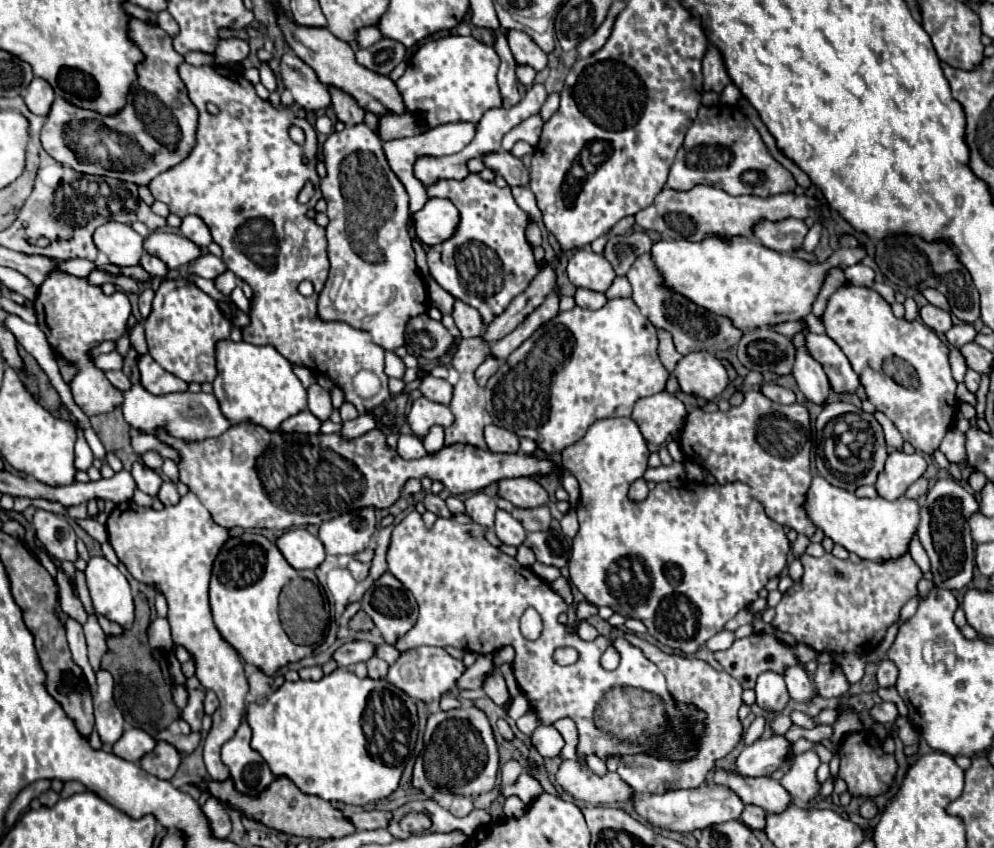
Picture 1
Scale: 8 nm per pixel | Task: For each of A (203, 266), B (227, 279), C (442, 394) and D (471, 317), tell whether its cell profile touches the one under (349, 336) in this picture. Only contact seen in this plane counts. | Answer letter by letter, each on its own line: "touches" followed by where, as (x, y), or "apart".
A: touches (224, 263)
B: touches (234, 274)
C: apart
D: apart

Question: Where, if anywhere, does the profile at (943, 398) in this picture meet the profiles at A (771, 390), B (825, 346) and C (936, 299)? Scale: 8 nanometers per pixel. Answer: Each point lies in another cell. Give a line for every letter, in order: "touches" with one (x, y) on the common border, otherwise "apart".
A: apart
B: touches (846, 356)
C: apart

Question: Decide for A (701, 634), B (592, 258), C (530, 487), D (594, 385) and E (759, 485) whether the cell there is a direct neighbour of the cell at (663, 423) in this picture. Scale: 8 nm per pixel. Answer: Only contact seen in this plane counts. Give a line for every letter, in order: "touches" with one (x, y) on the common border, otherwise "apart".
A: touches (639, 429)
B: apart
C: apart
D: touches (642, 397)
E: touches (684, 421)

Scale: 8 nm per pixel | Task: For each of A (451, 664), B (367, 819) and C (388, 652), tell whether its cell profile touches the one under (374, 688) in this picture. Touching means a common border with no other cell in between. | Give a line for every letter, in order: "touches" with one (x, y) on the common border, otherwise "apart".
A: touches (401, 689)
B: touches (364, 808)
C: apart

